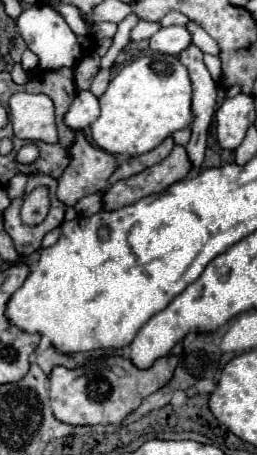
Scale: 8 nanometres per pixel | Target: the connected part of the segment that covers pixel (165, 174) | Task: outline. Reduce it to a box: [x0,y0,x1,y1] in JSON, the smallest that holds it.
[102,145,192,211]

